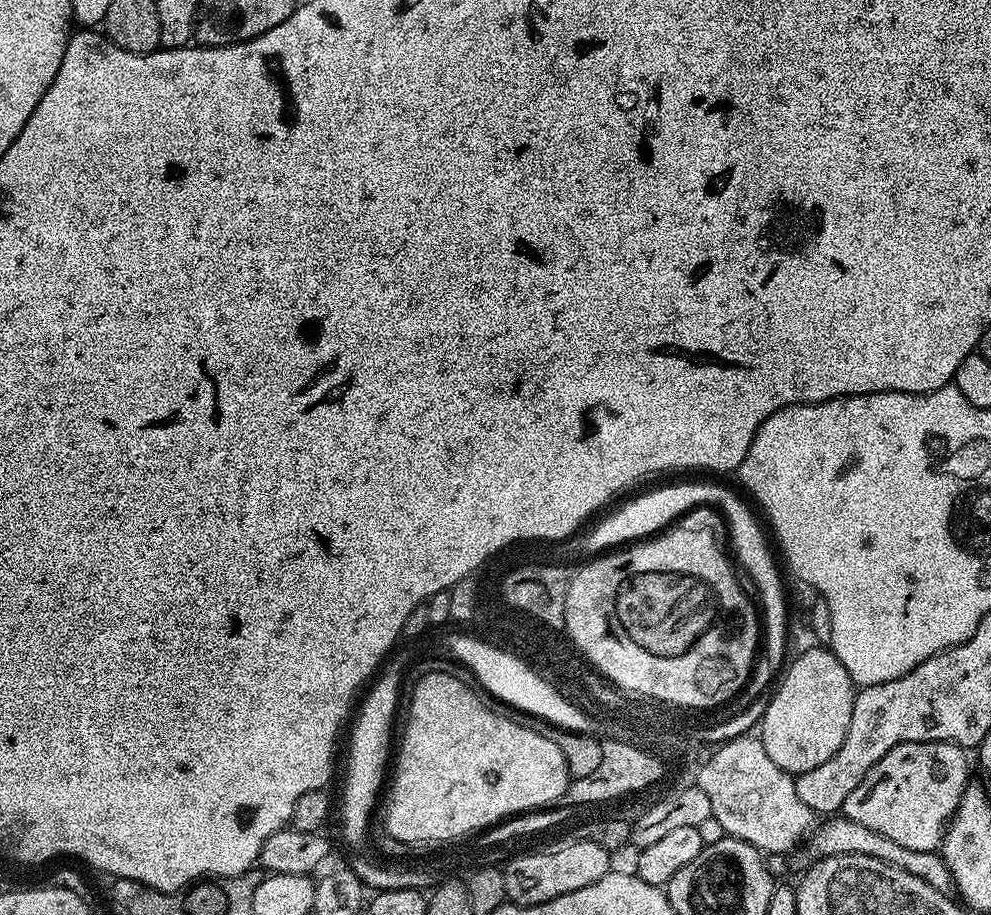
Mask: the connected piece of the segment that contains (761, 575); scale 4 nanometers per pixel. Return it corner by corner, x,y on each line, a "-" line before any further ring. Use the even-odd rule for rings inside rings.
676,484
673,488
656,488
653,492
644,492
641,496
634,497
629,504
622,505
617,512
610,513
593,532
586,533
580,548
584,552
592,552
588,554
600,554
605,550
615,549
617,546
624,546
629,542
651,537
684,515
686,511
684,500
696,500
692,502
703,502
705,505
715,506
726,521
730,548
738,564
738,559
740,559
739,567
741,569
744,567
752,575
753,582
760,587
761,601
759,600
759,603
762,605
763,619
765,621
780,620
784,616
784,588
780,585
777,557
774,556
768,560
768,555
773,552
764,552
764,543
769,540
769,537
760,540
761,532
756,532
758,524
752,524
757,513
753,512
751,516
748,516
752,508
740,508
740,504
736,504
736,495
737,493
733,489
719,488
716,484
-
762,603
764,603
764,608

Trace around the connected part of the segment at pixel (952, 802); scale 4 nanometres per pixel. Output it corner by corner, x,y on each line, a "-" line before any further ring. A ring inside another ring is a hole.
946,740
894,746
894,750
887,752
866,778
854,786
842,815
874,830
874,834
886,834
886,838
906,846
906,850
937,851
944,839
944,829
970,783
968,756
960,745

